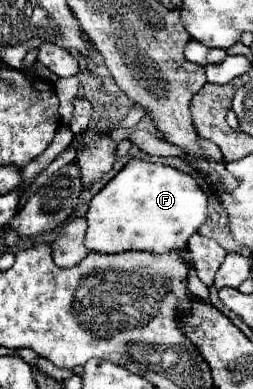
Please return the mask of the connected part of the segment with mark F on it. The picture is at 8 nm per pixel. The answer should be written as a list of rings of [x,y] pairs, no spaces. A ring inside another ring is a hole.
[[[129,160],[129,164],[89,202],[85,246],[89,252],[97,254],[113,254],[127,250],[147,250],[157,254],[175,250],[177,254],[183,254],[189,236],[197,232],[197,228],[205,220],[207,220],[207,194],[189,174],[163,164]]]

